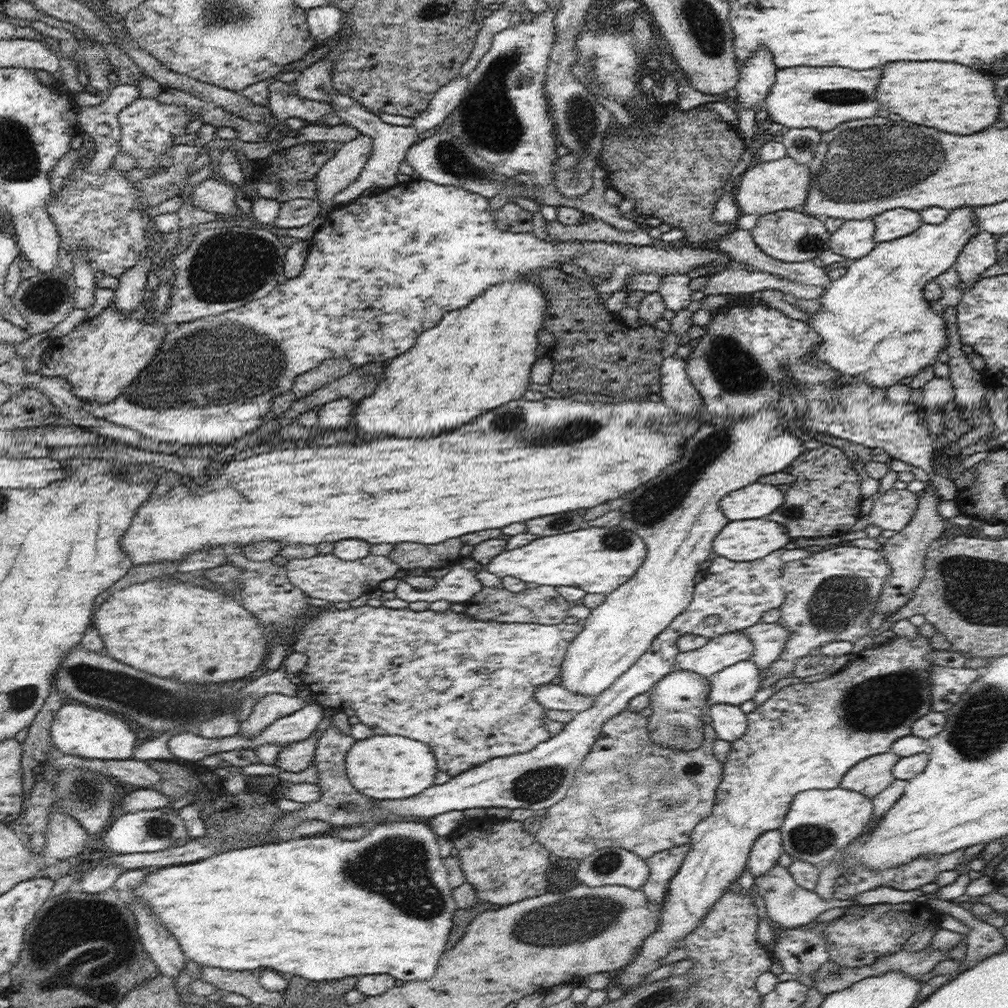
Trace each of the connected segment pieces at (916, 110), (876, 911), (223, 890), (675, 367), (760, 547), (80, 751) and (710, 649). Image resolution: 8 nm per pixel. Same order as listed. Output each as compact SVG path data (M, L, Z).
M954 62L886 64L876 92L878 104L890 112L896 112L902 120L952 134L980 132L1000 114L1000 102L994 96L994 80L978 70Z
M904 902L899 904L879 903L861 906L855 903L846 908L822 932L826 937L829 960L840 966L866 966L874 964L881 956L888 956L903 949L903 944L912 935L941 924L941 915L927 903Z
M400 820L389 823L373 824L367 828L364 837L359 840L343 840L330 835L316 837L292 838L284 842L270 842L258 846L234 849L232 852L216 854L210 860L192 864L162 867L148 874L142 884L129 893L142 898L144 904L158 916L158 920L168 928L168 932L178 940L184 954L194 960L198 966L218 966L226 970L254 970L254 968L270 968L276 972L298 974L312 981L335 981L346 976L358 974L392 974L398 980L428 980L438 966L438 960L444 954L446 940L454 926L452 916L457 905L450 889L448 872L440 854L439 836L436 831L422 822Z
M667 357L661 364L660 398L678 415L700 417L703 399L686 374L687 359Z
M766 517L729 521L714 540L714 552L735 562L764 558L790 542L788 530Z
M82 704L62 705L56 711L51 724L51 739L55 748L59 748L65 755L87 759L132 759L136 748L136 734L126 722L114 718L112 714Z
M735 630L709 639L696 651L679 652L675 658L676 670L688 670L709 678L716 671L750 660L752 653L750 639L741 630Z

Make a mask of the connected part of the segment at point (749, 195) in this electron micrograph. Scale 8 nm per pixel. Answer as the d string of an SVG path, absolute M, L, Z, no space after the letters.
M788 155L770 162L756 161L741 177L742 180L734 184L737 205L742 214L756 214L759 217L784 209L804 210L812 183L809 166L796 162L796 159Z

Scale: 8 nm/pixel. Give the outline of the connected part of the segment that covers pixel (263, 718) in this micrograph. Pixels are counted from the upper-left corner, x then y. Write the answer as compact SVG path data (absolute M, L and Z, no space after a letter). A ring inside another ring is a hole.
M282 693L264 695L256 700L250 716L241 722L238 733L248 738L259 735L274 721L288 716L310 703L318 702L313 700L313 697L310 701L304 701L297 696L288 696Z

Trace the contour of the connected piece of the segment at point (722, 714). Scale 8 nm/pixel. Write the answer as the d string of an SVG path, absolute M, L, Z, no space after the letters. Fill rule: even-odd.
M718 703L709 708L711 725L717 732L720 740L734 742L740 738L747 729L747 714L739 706Z

